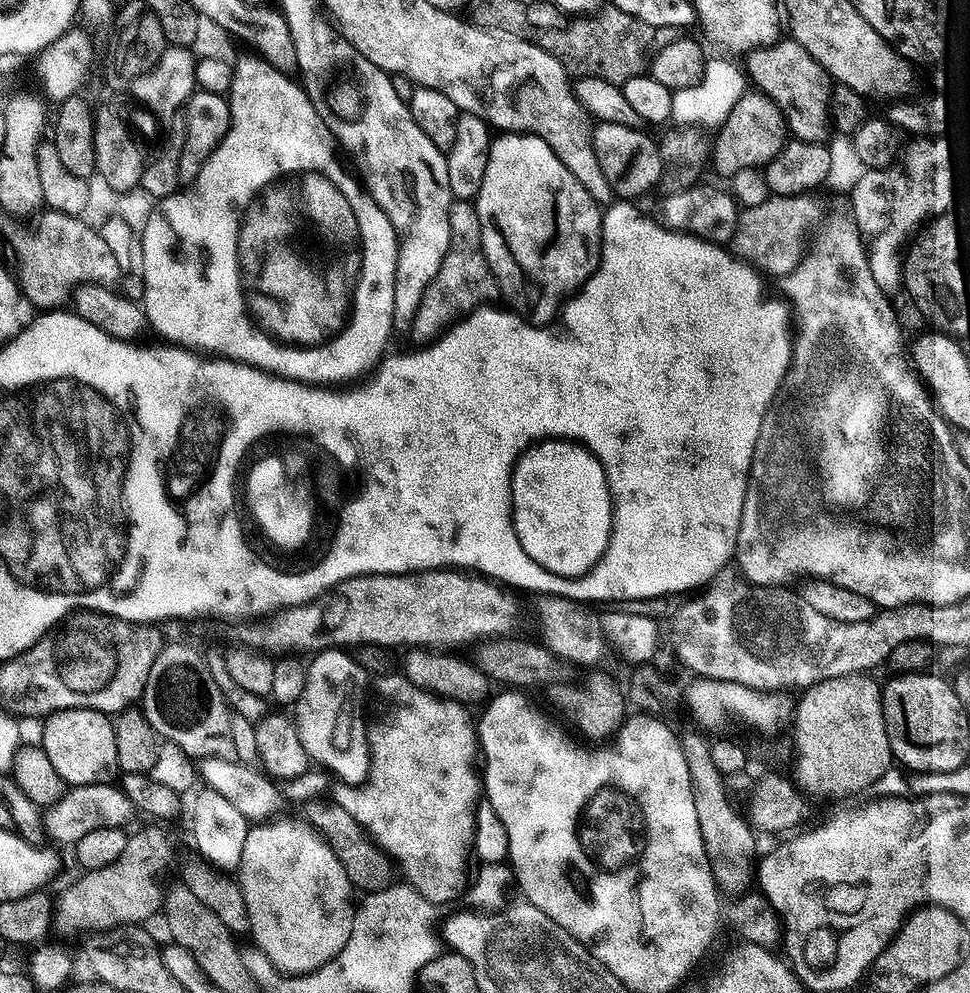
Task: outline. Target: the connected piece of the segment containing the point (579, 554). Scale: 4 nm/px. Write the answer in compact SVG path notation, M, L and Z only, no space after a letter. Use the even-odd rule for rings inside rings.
M532 436L532 440L516 448L510 490L516 537L522 550L526 550L538 566L576 584L576 580L592 576L592 572L604 564L604 556L608 556L608 548L612 548L612 536L616 536L616 492L612 492L612 480L608 480L608 468L604 468L600 452L596 452L588 440L580 440L580 436Z

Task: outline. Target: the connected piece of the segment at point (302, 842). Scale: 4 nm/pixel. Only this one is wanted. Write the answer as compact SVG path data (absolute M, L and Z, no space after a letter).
M284 819L273 822L260 822L255 826L249 827L238 867L238 874L240 874L240 876L238 875L238 883L242 890L242 898L246 902L248 932L250 933L250 937L252 936L251 943L259 948L262 954L266 954L266 958L270 958L270 962L279 972L283 972L289 976L303 976L304 973L312 972L316 968L321 968L326 962L330 962L330 958L334 958L338 954L338 950L342 950L342 946L346 946L346 938L350 938L352 919L356 913L354 900L352 904L354 889L350 878L346 874L346 870L342 866L342 862L338 862L334 850L330 850L330 846L319 834L303 823L300 823L300 825L292 820L283 820Z

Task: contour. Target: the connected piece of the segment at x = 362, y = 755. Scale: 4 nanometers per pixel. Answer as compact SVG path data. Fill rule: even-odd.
M339 648L323 649L309 660L312 661L306 664L302 694L294 705L294 719L302 750L306 750L313 765L327 770L332 776L336 775L340 784L362 784L368 777L364 687L368 681L370 684L370 676L352 654Z

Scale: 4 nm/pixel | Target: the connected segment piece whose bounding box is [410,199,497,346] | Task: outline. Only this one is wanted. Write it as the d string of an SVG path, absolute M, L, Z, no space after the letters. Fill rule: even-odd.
M453 199L448 207L449 241L452 245L438 266L438 274L426 286L426 294L422 294L422 302L418 302L418 310L412 319L410 336L417 340L417 345L427 346L440 339L453 324L487 305L491 296L497 295L496 279L488 269L484 253L476 243L480 238L480 227L476 217L475 207L467 200Z

